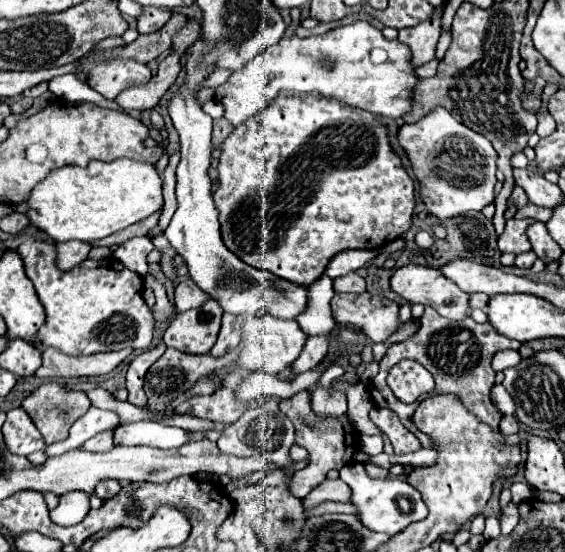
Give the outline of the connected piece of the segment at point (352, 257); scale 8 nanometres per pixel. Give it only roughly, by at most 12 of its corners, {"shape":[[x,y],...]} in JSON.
{"shape":[[344,250],[330,260],[326,274],[338,278],[366,266],[376,250]]}

